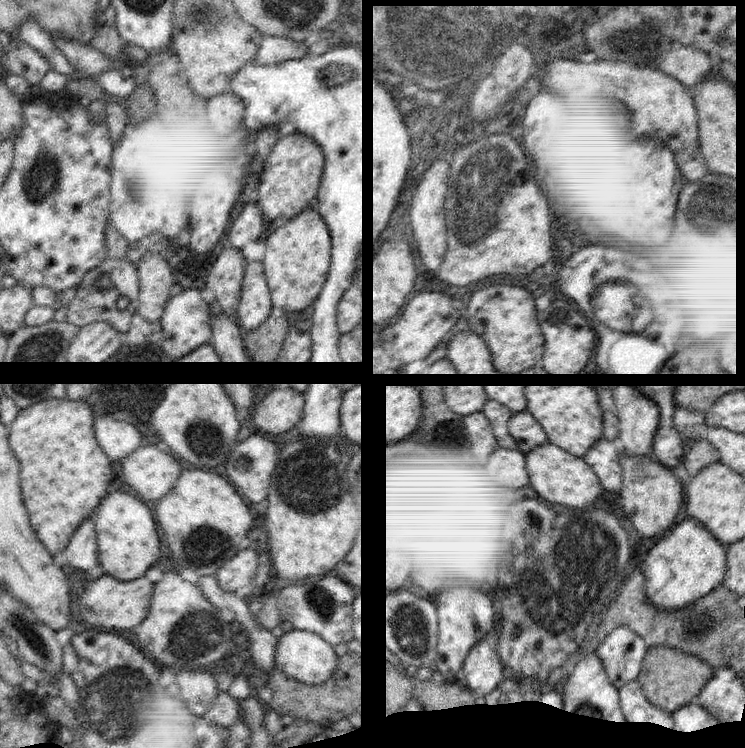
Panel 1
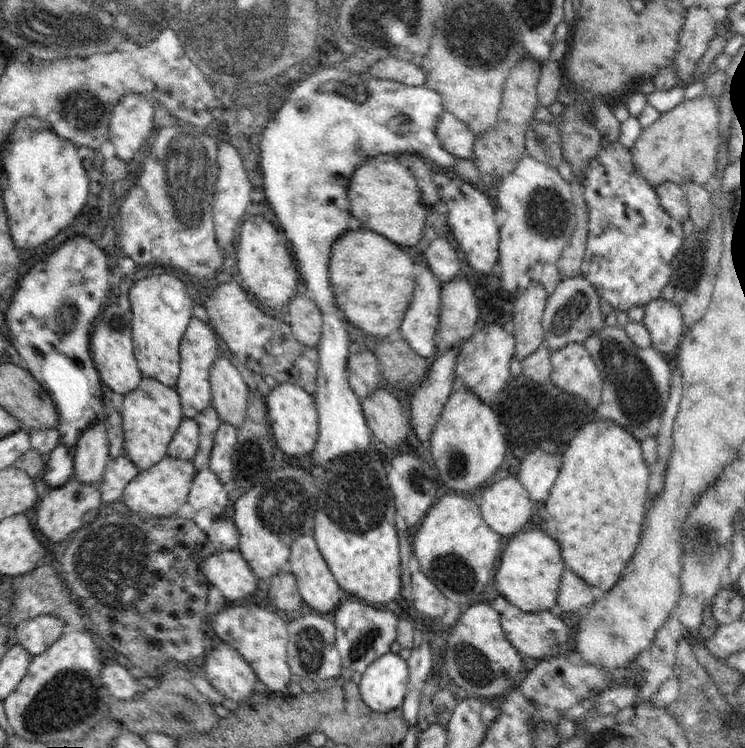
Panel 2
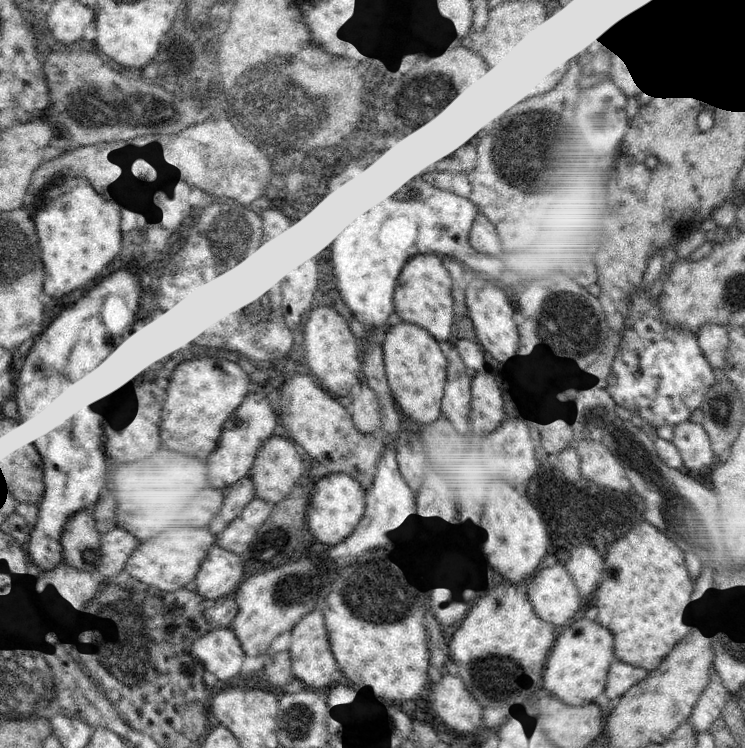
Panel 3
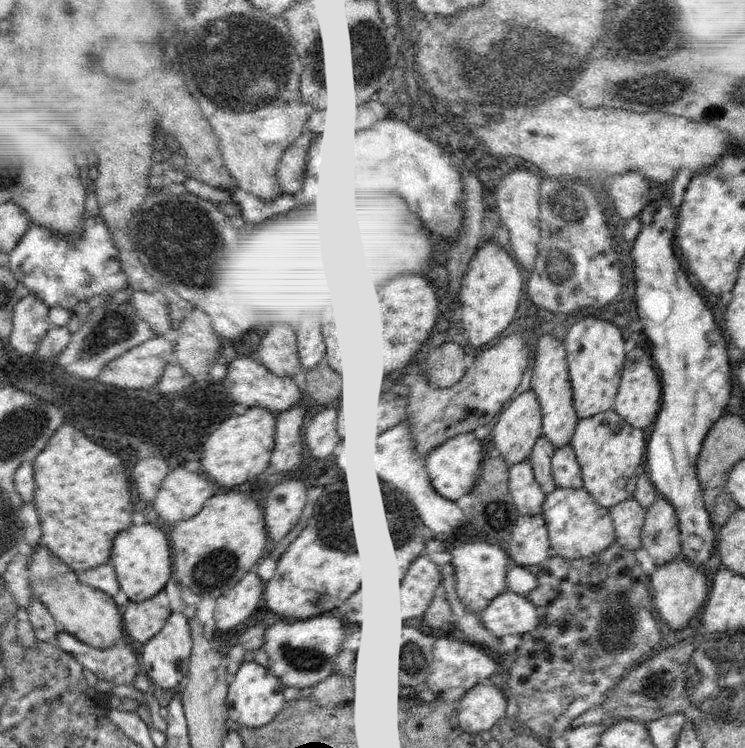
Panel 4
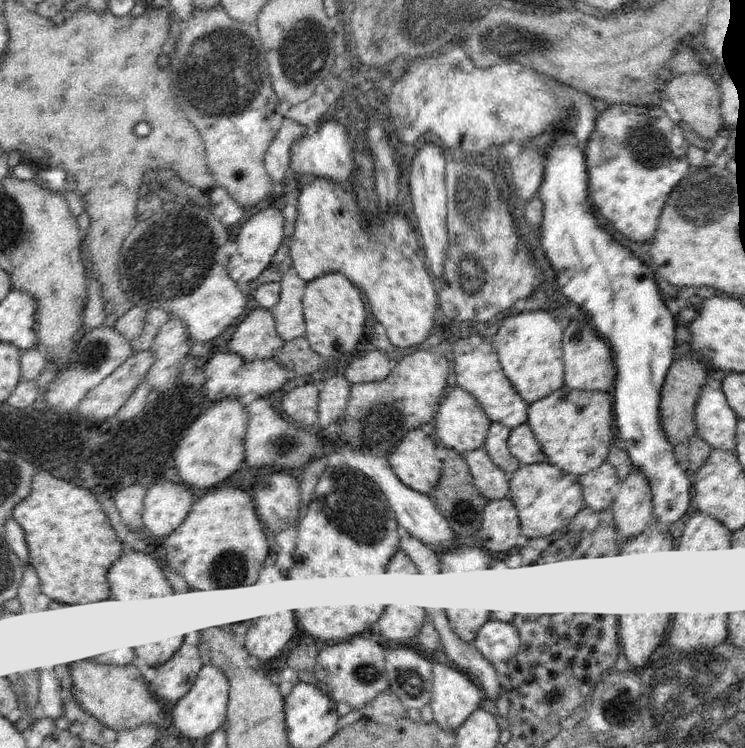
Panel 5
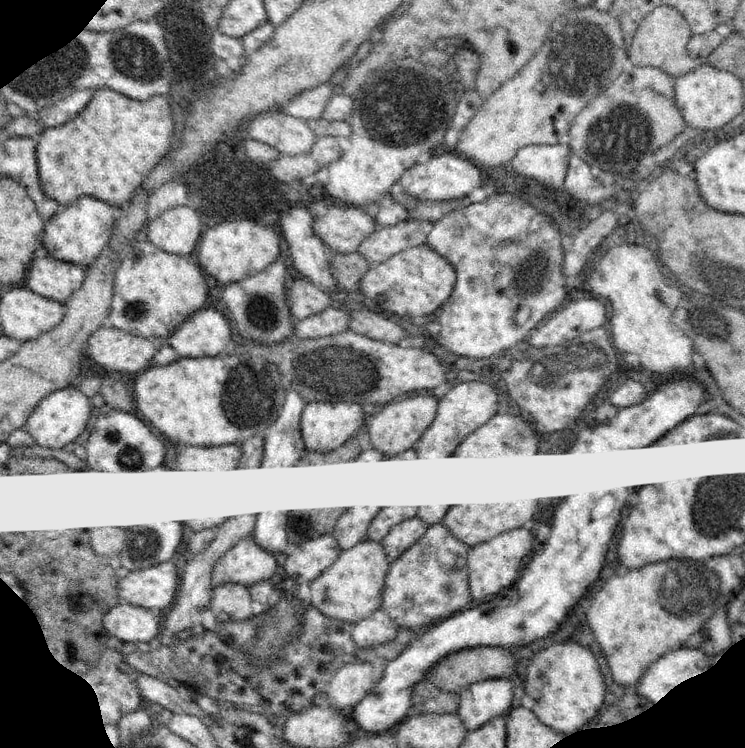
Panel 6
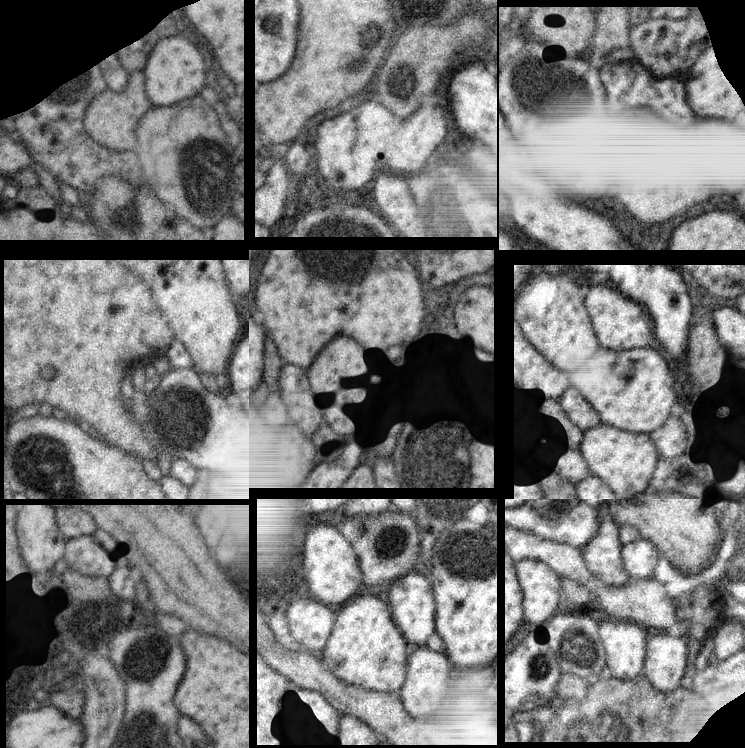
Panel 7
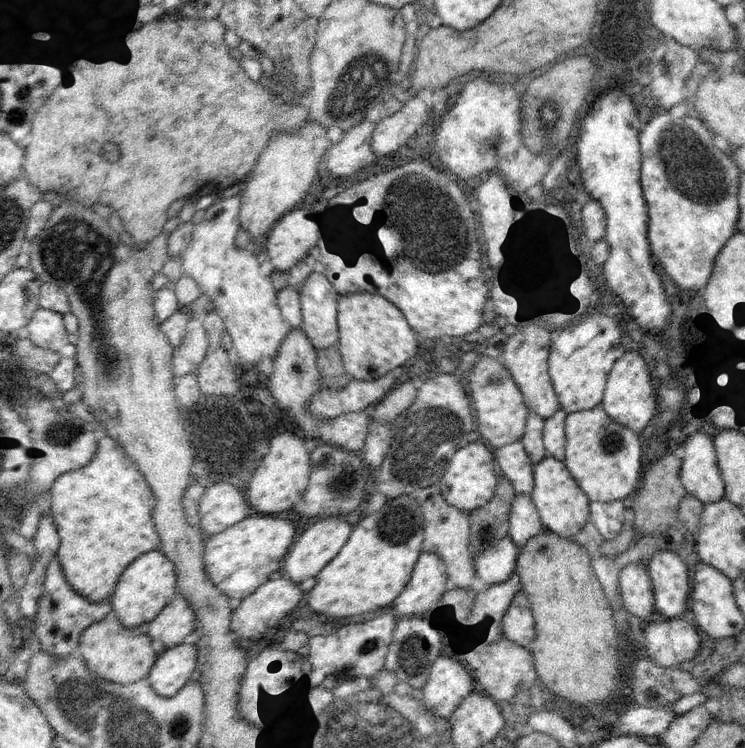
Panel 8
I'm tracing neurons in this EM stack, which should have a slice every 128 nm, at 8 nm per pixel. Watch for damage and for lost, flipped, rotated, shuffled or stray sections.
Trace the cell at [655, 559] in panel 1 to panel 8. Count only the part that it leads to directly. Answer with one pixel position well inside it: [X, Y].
[713, 605]

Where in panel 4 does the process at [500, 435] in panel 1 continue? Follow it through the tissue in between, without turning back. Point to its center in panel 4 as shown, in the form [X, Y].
[542, 456]

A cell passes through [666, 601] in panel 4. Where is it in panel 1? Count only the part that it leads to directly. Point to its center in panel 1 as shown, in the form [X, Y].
[651, 497]

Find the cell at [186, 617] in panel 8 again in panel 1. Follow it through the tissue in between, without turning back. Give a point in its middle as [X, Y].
[109, 604]

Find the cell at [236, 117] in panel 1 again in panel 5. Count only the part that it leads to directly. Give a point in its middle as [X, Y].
[278, 158]

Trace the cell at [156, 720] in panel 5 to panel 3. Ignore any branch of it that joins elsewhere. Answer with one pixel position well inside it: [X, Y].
[646, 713]

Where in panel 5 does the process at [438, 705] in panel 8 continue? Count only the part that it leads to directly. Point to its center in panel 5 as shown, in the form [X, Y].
[454, 697]

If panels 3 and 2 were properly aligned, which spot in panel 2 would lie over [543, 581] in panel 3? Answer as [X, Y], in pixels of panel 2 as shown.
[492, 497]

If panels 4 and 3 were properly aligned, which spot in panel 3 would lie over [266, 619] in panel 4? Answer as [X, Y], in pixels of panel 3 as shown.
[409, 713]

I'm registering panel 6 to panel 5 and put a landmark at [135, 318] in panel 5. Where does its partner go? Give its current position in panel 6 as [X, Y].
[340, 107]

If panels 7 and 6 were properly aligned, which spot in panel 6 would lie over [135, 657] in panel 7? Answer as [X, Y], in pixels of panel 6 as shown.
[139, 51]

